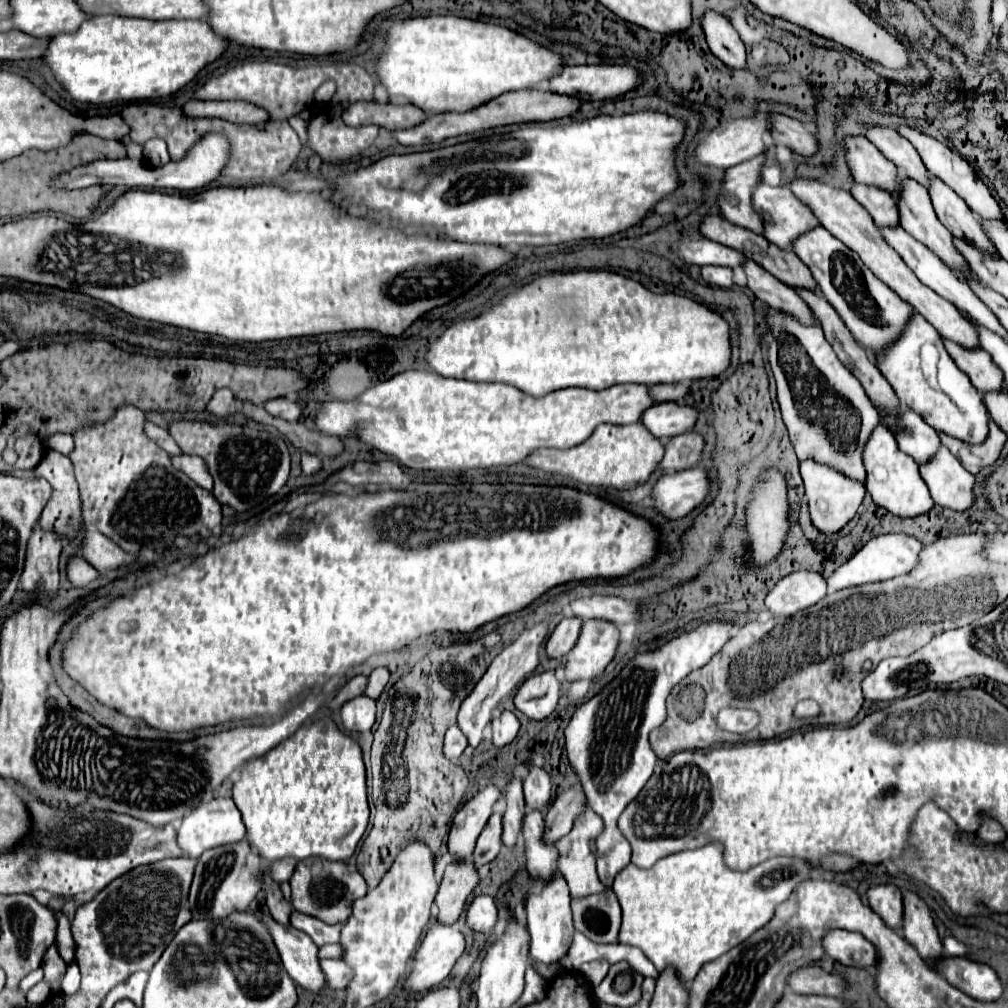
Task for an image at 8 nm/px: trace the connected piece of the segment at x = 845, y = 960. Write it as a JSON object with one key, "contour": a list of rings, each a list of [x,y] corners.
{"contour":[[[841,929],[831,931],[823,939],[823,947],[829,957],[855,969],[875,967],[879,961],[877,949],[861,933],[851,933],[851,931],[841,931]]]}

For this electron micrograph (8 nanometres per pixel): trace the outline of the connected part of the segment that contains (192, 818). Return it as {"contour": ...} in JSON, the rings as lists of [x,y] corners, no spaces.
{"contour":[[[217,797],[213,801],[201,803],[195,807],[187,817],[183,817],[181,827],[177,831],[177,843],[179,847],[193,859],[201,857],[203,851],[225,845],[225,843],[235,843],[245,837],[245,825],[241,821],[241,813],[237,811],[235,803],[231,797]]]}

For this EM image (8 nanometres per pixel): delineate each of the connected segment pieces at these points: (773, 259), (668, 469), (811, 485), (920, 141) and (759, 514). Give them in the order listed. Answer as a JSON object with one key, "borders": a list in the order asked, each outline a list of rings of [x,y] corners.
{"borders":[[[[705,217],[703,225],[701,225],[701,233],[711,239],[711,241],[717,241],[717,243],[723,243],[731,249],[737,249],[741,251],[747,259],[753,259],[755,263],[759,263],[763,269],[767,269],[771,275],[775,275],[779,281],[787,283],[789,287],[797,287],[797,289],[809,289],[809,291],[815,291],[817,293],[817,283],[809,271],[809,267],[805,263],[801,263],[801,259],[793,253],[793,251],[783,251],[779,249],[777,245],[769,245],[769,241],[759,235],[759,233],[753,233],[749,229],[743,229],[743,227],[737,227],[733,223],[729,223],[727,219],[719,219],[719,217]]],[[[695,431],[677,435],[669,439],[669,443],[665,445],[665,457],[659,463],[659,469],[663,469],[665,473],[675,473],[695,467],[701,461],[703,447],[705,447],[705,439]]],[[[801,461],[801,477],[805,483],[811,523],[823,535],[839,533],[855,517],[859,505],[863,503],[865,487],[861,483],[853,483],[853,479],[845,479],[845,475],[841,475],[839,471],[833,471],[831,467],[821,467],[821,463],[813,461]]],[[[899,127],[897,131],[903,133],[903,135],[917,147],[917,151],[919,151],[919,155],[921,155],[925,167],[927,167],[933,175],[937,175],[943,183],[947,183],[947,185],[971,207],[973,213],[977,213],[977,215],[983,217],[983,219],[999,219],[999,221],[1005,221],[1005,215],[1003,215],[1003,211],[1001,211],[997,199],[991,195],[991,191],[989,191],[989,189],[985,187],[985,183],[977,177],[977,173],[973,171],[973,167],[971,167],[959,153],[953,153],[947,145],[943,145],[943,143],[939,143],[937,139],[927,137],[927,135],[923,135],[923,133],[915,131],[915,129]]],[[[769,469],[757,483],[749,509],[747,509],[747,531],[751,535],[751,559],[757,565],[765,565],[773,561],[773,557],[781,551],[785,535],[789,531],[789,503],[787,503],[787,489],[785,479],[777,469]]]]}

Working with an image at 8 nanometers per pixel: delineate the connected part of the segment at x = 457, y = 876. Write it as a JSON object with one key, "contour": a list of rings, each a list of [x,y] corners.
{"contour":[[[451,863],[443,873],[439,893],[435,897],[437,923],[453,925],[465,909],[467,895],[477,887],[477,869],[471,863]]]}

